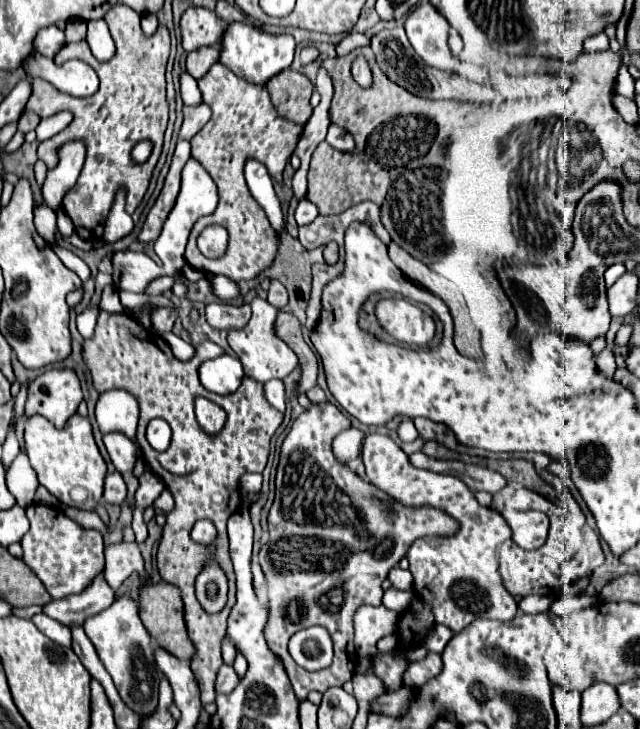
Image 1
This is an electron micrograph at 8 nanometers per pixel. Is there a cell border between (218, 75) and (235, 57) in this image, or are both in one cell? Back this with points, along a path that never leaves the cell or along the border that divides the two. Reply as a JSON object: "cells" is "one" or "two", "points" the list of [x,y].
{"cells":"two","points":[[219,62],[223,63],[226,67],[228,67],[230,71],[233,71],[238,77],[240,77],[240,79],[244,79],[245,82],[266,86]]}

